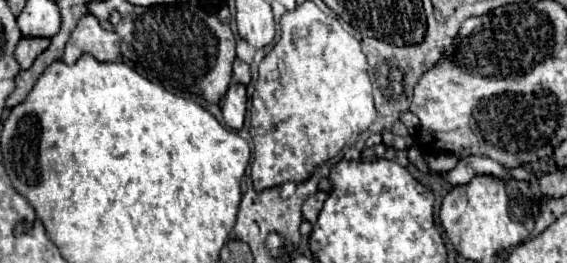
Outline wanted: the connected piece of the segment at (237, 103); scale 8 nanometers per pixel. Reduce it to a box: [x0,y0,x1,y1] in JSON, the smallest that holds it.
[220,82,248,130]

